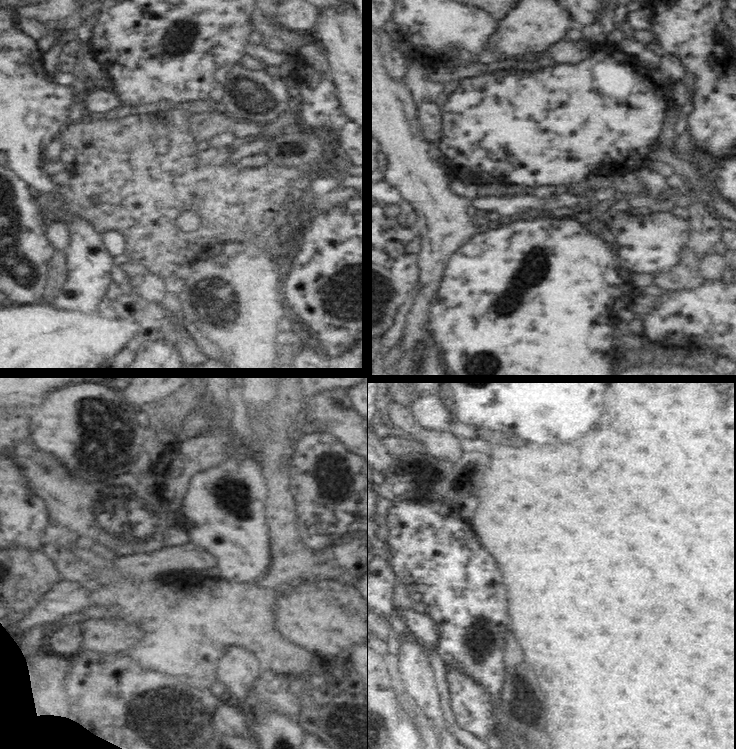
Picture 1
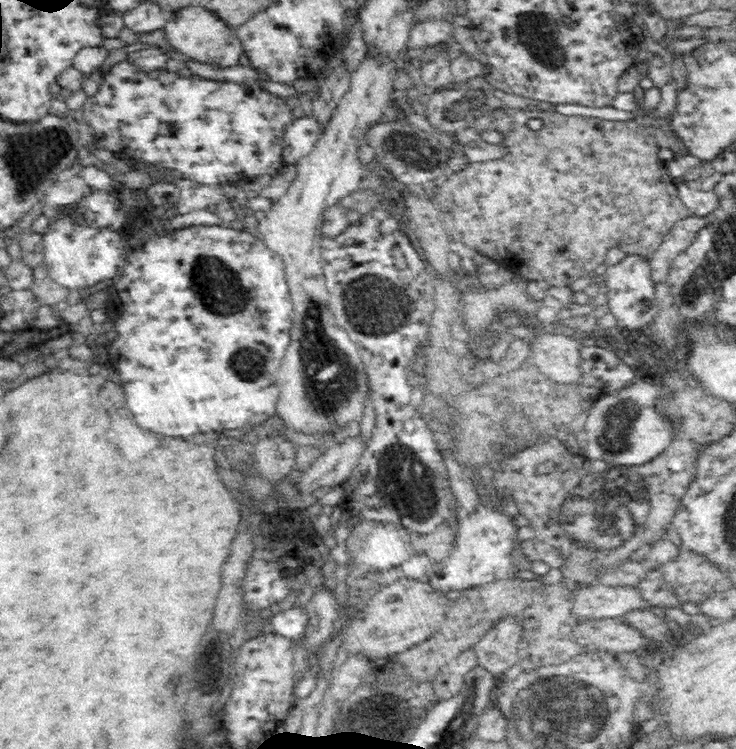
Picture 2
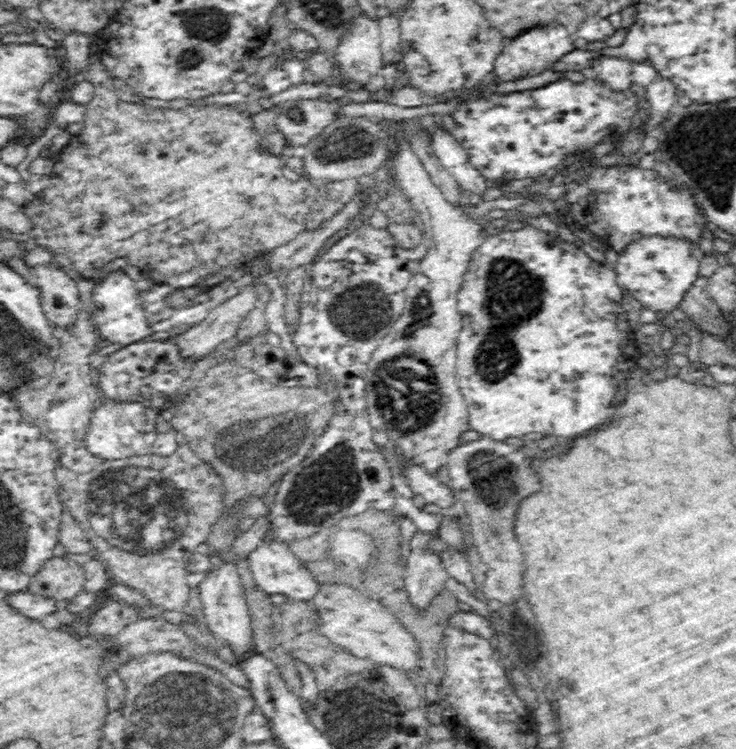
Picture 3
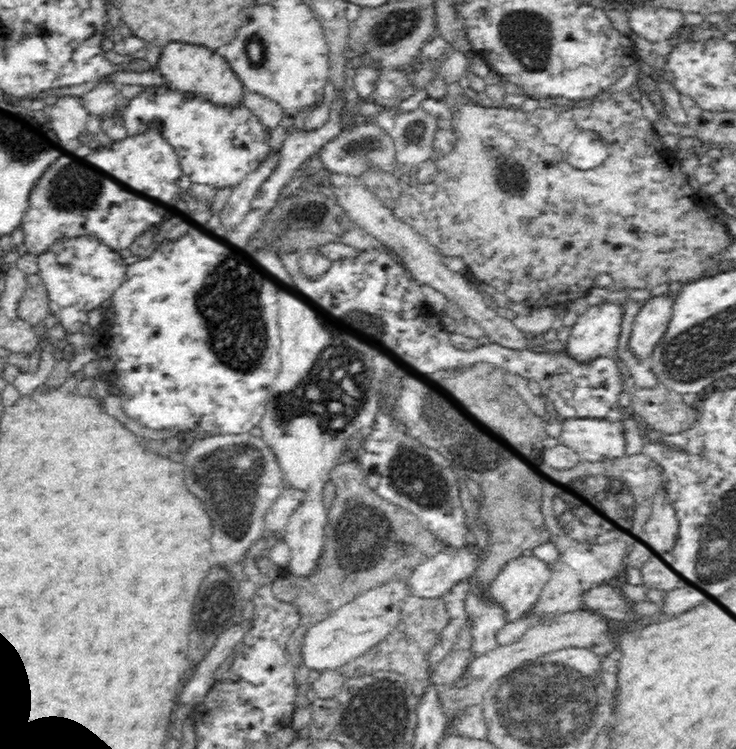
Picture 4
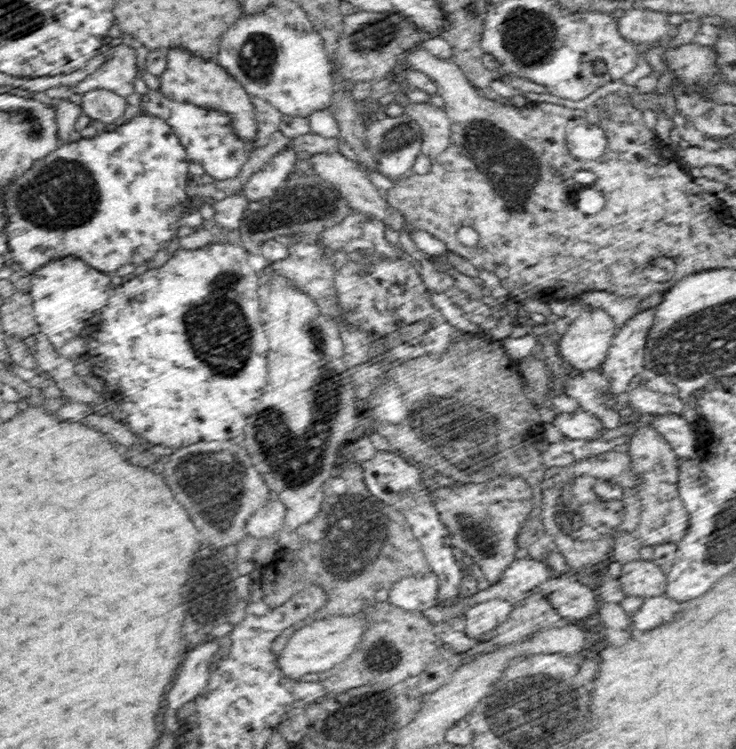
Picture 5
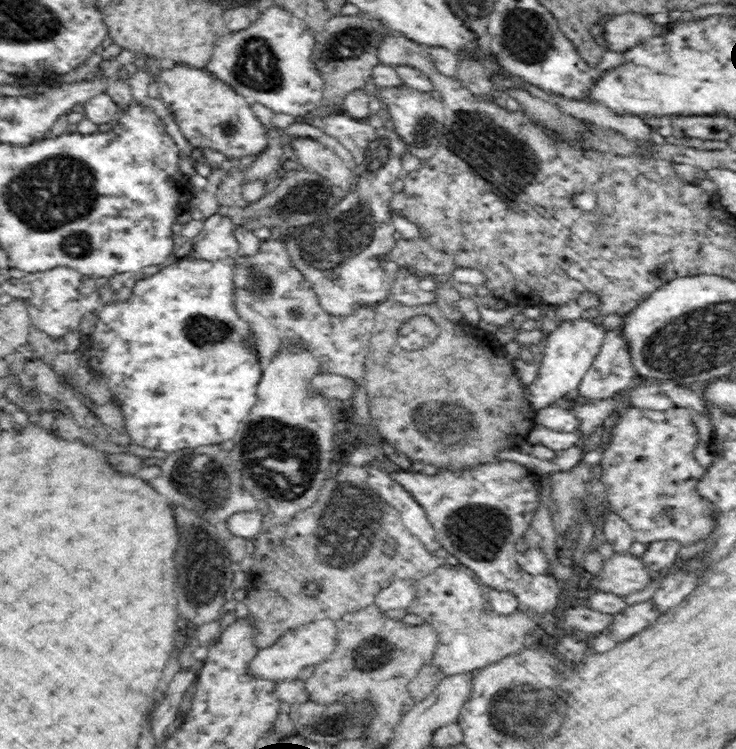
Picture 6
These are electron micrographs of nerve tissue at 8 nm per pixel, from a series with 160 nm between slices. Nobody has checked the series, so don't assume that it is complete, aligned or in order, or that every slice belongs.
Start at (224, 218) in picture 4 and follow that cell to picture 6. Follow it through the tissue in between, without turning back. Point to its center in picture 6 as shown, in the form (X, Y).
(218, 241)

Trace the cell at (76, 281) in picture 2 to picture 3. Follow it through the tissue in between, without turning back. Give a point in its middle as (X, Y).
(656, 269)

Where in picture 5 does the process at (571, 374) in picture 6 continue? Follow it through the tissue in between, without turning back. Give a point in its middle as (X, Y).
(586, 344)

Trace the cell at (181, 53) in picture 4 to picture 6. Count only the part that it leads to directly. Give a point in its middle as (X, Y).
(210, 114)

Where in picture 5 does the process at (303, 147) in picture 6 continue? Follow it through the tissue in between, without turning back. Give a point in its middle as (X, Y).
(355, 186)

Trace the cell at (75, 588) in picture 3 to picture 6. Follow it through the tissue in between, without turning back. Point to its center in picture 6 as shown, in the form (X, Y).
(623, 574)

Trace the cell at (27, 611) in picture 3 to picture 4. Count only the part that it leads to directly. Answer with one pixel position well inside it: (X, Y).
(678, 602)

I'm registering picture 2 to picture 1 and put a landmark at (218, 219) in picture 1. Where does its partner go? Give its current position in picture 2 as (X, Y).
(511, 226)

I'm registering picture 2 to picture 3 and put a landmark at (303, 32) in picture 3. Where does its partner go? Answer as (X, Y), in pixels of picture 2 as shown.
(432, 32)

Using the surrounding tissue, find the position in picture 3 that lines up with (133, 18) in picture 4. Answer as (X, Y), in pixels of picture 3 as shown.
(599, 14)

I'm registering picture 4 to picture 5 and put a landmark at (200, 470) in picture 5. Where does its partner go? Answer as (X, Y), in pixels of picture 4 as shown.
(204, 465)

